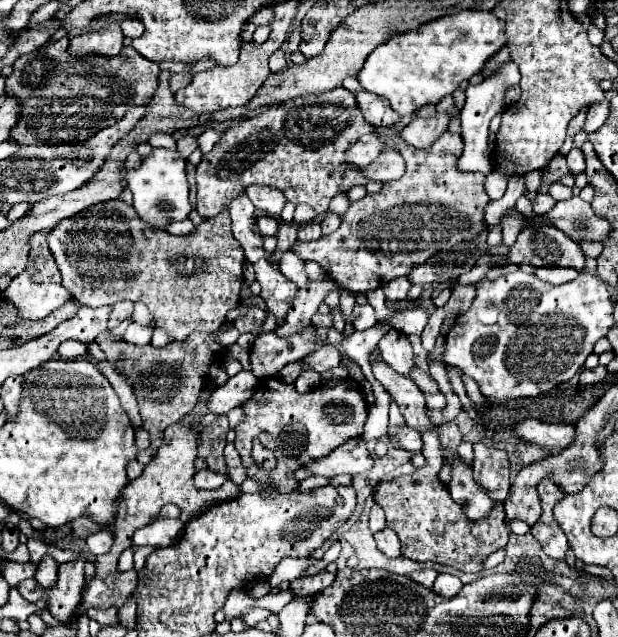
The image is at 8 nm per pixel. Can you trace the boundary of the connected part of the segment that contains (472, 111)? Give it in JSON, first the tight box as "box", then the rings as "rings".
{"box":[458,61,520,173],"rings":[[[506,61],[500,65],[498,71],[494,71],[490,77],[482,79],[478,85],[468,85],[466,89],[466,105],[460,113],[462,119],[462,139],[464,139],[464,151],[458,157],[458,171],[462,173],[486,173],[490,167],[494,167],[494,151],[488,145],[488,125],[494,119],[496,113],[502,113],[506,109],[504,93],[520,83],[520,69],[514,61]]]}

